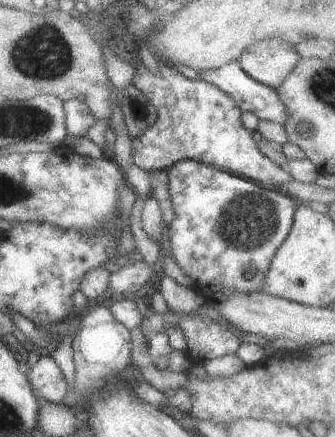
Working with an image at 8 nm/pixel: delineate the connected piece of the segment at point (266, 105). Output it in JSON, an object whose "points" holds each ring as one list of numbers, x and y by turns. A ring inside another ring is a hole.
{"points":[[238,61,227,63,225,66,219,67,219,69,201,71,198,75,199,79,213,84,223,91,223,93,229,94,229,97,237,103,237,107,240,107,242,112,249,111,249,113,253,113,258,119,267,119,267,121,273,121,279,124,283,124,283,121,285,121,287,111,285,111,285,106,281,101,281,97,278,96,279,93,277,93,276,88,257,83,257,81,251,79,241,69]]}

